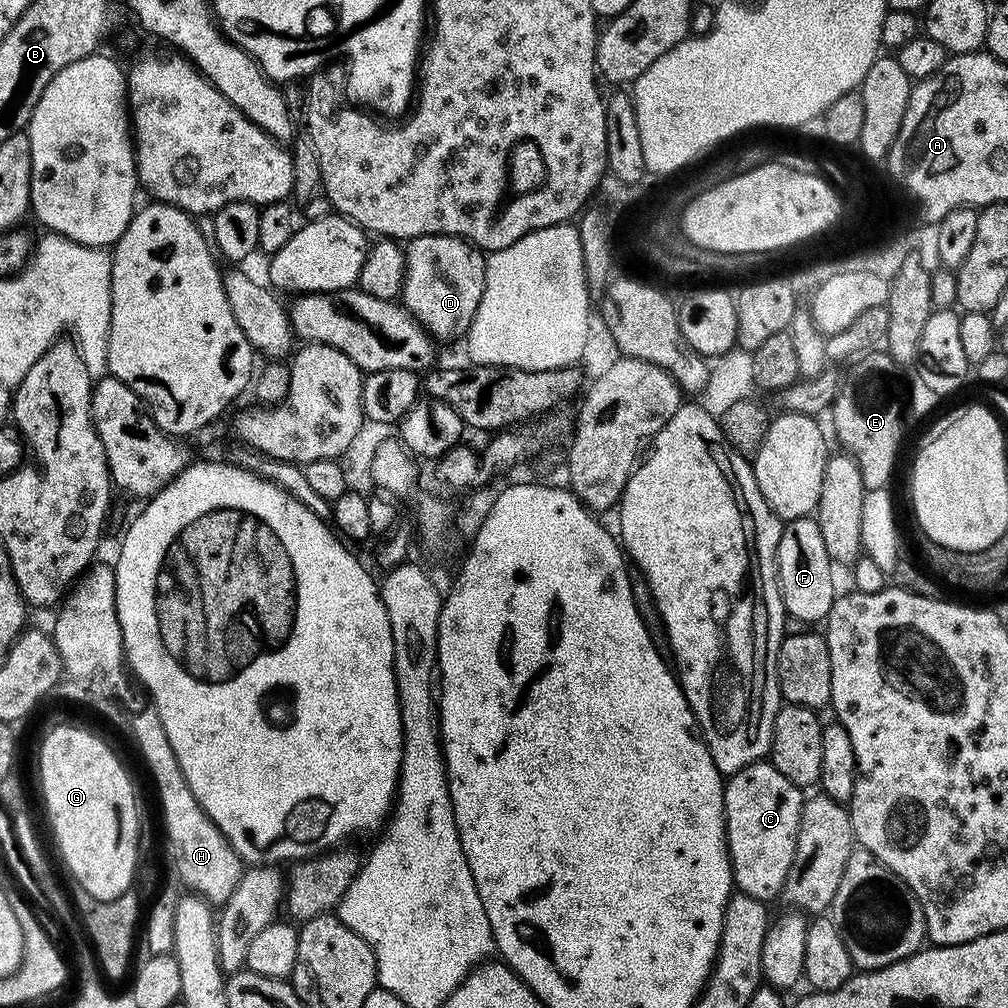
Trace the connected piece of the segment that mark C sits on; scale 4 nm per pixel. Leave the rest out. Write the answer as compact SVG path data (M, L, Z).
M757 762L727 777L724 786L724 831L728 842L728 856L732 859L732 879L743 895L765 902L779 897L784 890L786 874L796 853L796 839L806 796L790 778L778 774L771 762Z

